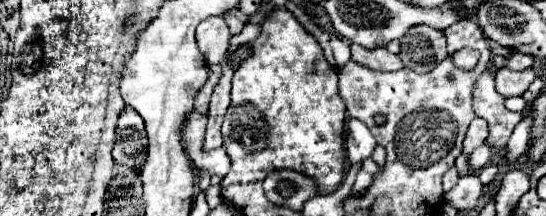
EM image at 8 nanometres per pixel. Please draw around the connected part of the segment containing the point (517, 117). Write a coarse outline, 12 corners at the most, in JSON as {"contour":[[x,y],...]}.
{"contour":[[486,69],[474,87],[474,113],[488,121],[486,143],[507,146],[522,113],[506,109]]}

